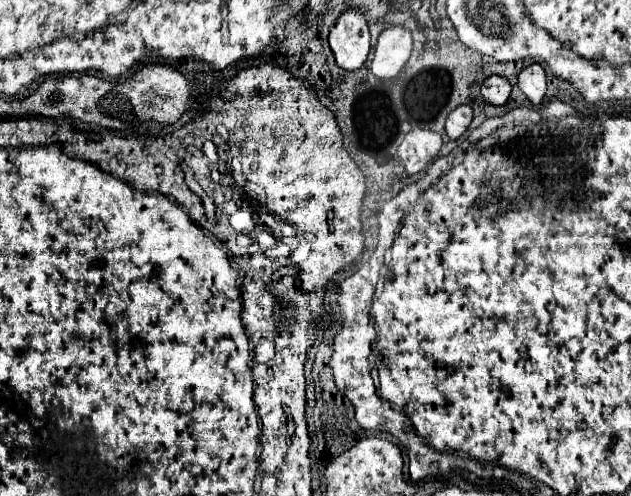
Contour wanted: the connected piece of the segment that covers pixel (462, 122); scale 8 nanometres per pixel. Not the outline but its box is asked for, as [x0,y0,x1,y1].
[446,106,474,140]

